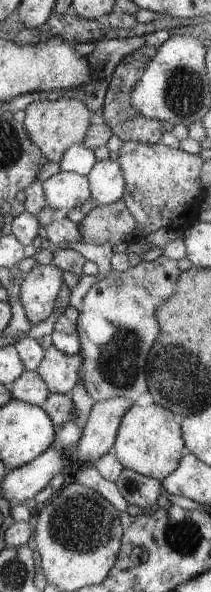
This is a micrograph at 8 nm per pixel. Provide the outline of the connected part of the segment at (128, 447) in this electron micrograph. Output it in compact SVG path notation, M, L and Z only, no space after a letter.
M153 403L145 407L134 405L123 416L112 451L123 464L123 468L155 477L162 482L178 468L180 459L184 456L184 446L181 419L171 410Z

